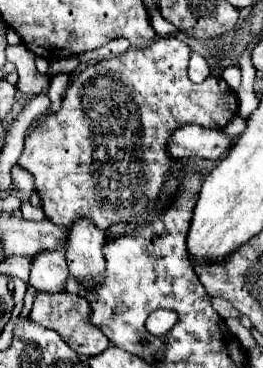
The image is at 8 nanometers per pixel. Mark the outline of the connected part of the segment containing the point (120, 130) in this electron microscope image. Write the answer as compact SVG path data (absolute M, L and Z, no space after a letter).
M161 37L143 49L131 47L119 57L91 63L71 79L61 111L45 117L27 133L25 149L17 161L21 169L33 175L35 191L43 199L43 211L49 221L69 227L77 217L85 217L103 231L119 223L141 223L153 211L163 181L175 167L165 151L169 135L189 123L223 129L237 115L237 95L223 79L209 77L201 85L189 79L189 57L187 43L177 37Z

